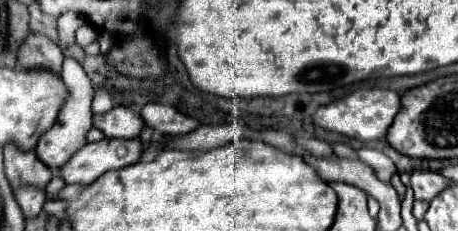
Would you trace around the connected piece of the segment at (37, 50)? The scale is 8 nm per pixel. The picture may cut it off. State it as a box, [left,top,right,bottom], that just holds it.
[18,33,64,75]

